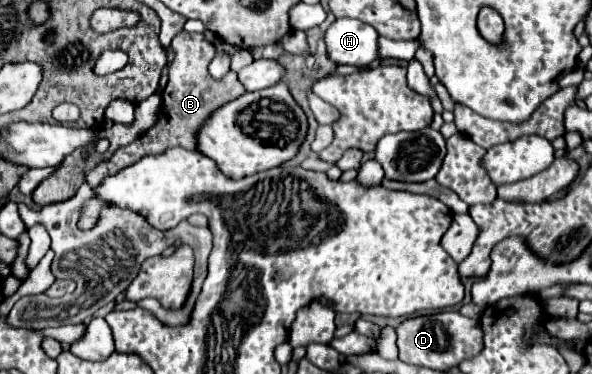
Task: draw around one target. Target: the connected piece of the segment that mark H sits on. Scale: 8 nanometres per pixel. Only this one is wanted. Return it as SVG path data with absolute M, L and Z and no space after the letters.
M336 18L326 32L328 56L336 64L366 66L378 58L380 34L370 26L354 18Z

